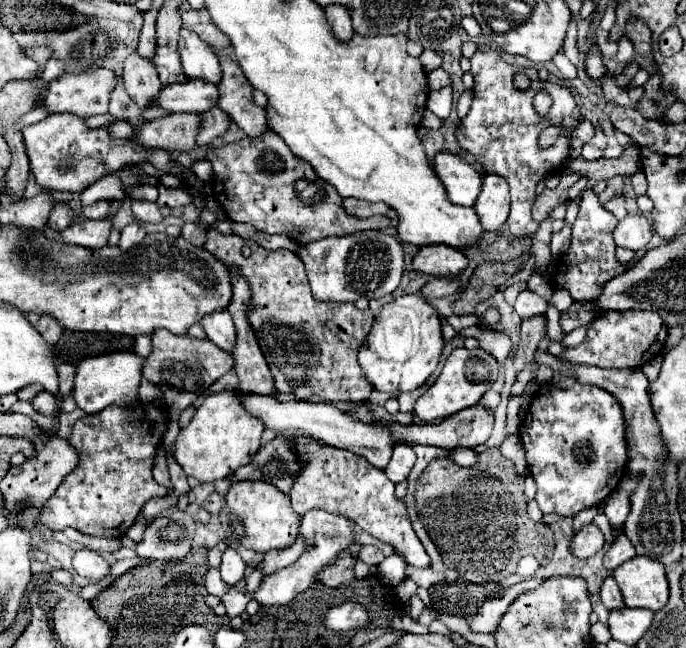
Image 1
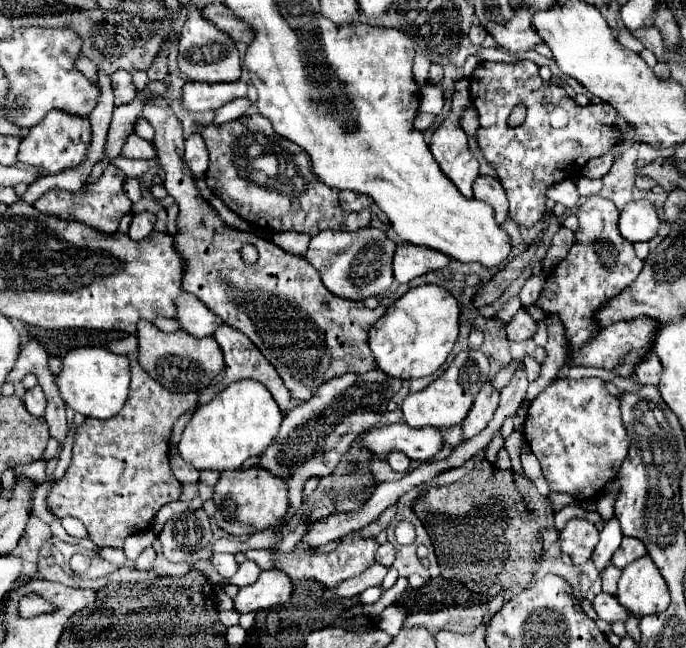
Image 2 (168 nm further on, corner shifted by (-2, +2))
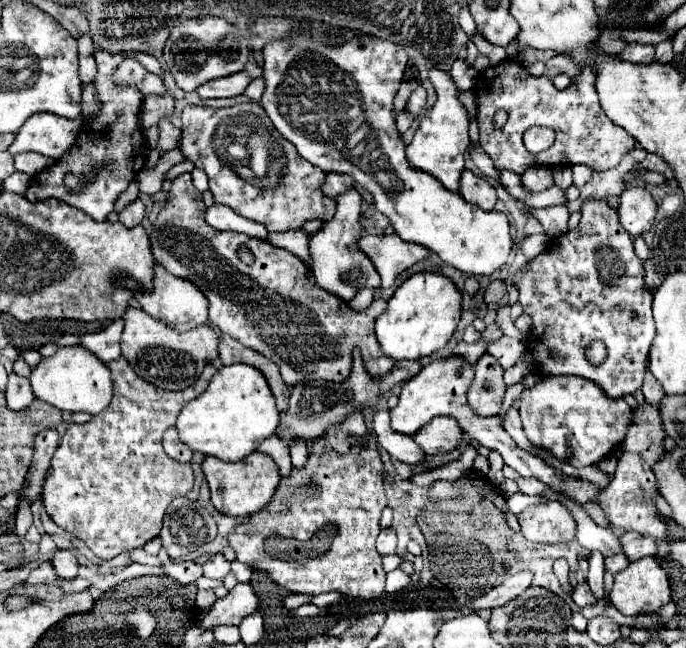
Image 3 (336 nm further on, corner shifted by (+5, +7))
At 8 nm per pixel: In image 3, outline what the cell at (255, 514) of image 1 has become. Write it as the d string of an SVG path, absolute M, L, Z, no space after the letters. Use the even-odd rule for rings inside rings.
M250 453L250 457L246 457L244 461L238 461L238 463L224 463L214 457L206 457L202 471L210 485L212 505L222 515L240 517L240 519L248 519L250 515L262 511L270 503L270 499L274 497L274 493L280 485L278 467L276 467L274 459L264 453Z

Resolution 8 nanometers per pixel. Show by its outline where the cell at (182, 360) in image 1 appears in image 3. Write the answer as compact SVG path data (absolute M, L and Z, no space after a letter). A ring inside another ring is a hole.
M128 309L124 317L122 333L122 355L130 361L138 377L158 385L160 389L178 391L190 387L200 375L202 369L218 357L218 329L210 325L196 327L188 333L174 333L170 327L146 315L142 309Z

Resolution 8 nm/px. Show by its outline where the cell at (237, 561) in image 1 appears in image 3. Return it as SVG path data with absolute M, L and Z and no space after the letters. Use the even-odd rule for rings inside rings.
M222 553L214 555L204 563L204 575L210 579L224 579L228 573L230 573L230 561L226 561Z

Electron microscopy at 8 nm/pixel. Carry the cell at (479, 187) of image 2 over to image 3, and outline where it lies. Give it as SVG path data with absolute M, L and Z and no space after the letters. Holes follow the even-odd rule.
M464 171L462 179L460 179L460 195L472 203L482 207L484 211L492 211L498 197L496 197L496 189L482 177L474 175L472 171Z

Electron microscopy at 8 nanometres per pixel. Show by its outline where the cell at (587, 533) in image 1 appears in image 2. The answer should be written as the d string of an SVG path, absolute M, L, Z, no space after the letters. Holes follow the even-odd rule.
M571 518L559 532L559 544L565 554L573 558L573 564L585 564L599 542L597 528L581 518Z

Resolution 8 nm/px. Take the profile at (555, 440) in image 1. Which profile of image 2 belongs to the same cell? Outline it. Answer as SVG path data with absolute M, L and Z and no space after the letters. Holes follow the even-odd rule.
M599 378L553 380L529 406L523 436L541 462L551 492L567 492L579 500L601 494L629 450L619 398L611 396Z

